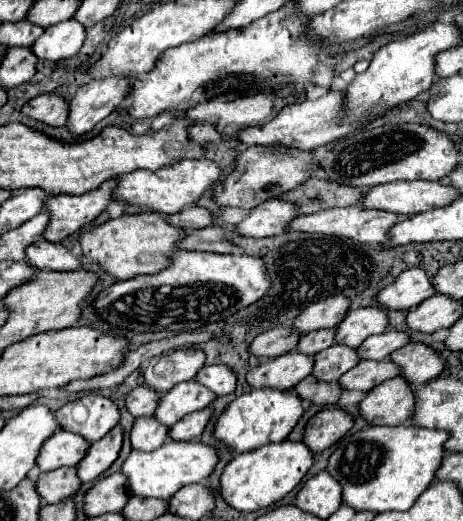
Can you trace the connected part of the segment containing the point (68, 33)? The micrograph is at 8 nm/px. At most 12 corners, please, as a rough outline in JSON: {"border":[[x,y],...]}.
{"border":[[75,20],[45,28],[31,50],[39,60],[75,56],[85,28]]}

